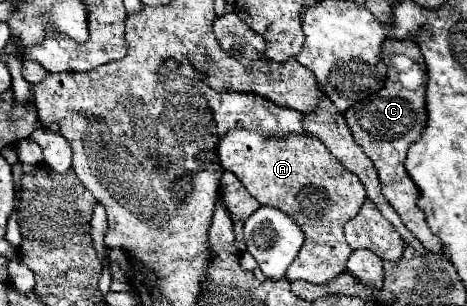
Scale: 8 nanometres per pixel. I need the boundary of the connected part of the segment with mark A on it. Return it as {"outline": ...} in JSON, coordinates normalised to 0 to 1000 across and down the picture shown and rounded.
{"outline":[[[493,425],[467,471],[467,523],[497,562],[540,647],[565,673],[591,673],[625,706],[655,765],[651,804],[612,882],[612,915],[690,928],[741,882],[754,810],[737,784],[737,732],[754,719],[784,654],[771,582],[741,562],[702,484],[664,438],[617,438],[608,451],[565,444],[548,425]]]}

